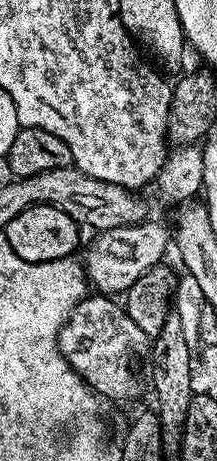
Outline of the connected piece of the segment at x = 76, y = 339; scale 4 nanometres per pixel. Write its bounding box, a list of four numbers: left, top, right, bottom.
[57,293,149,401]

